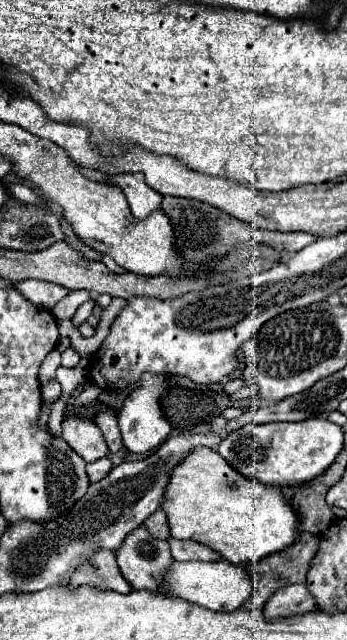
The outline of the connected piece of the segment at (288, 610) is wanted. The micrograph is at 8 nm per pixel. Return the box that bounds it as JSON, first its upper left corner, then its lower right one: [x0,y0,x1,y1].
[263,584,315,620]

